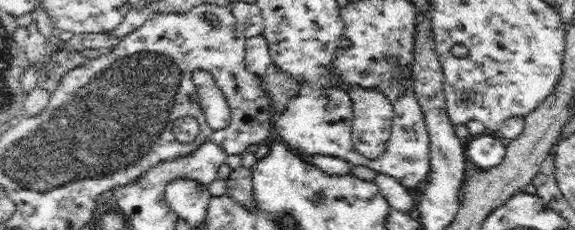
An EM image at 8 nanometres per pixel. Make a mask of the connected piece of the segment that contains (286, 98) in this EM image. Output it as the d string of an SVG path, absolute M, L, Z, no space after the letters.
M271 63L263 74L264 85L270 100L272 100L272 110L274 118L286 111L287 103L299 94L301 84L297 79L281 72L281 68L275 63Z

